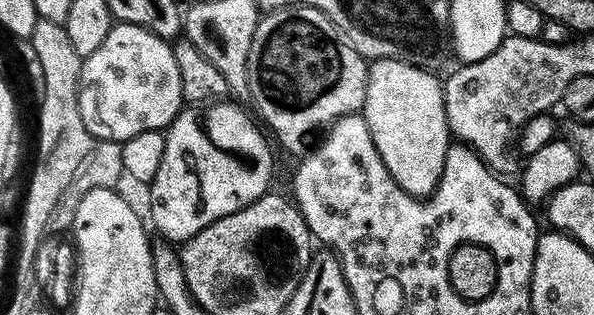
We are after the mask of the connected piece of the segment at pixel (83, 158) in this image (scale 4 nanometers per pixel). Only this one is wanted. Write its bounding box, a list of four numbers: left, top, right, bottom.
[17,19,124,277]

